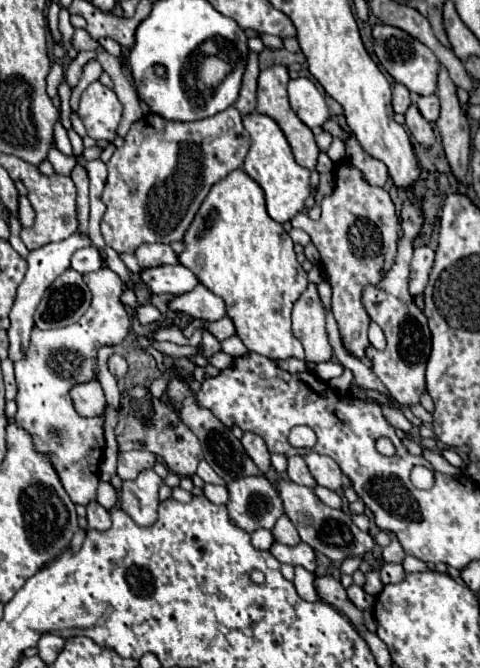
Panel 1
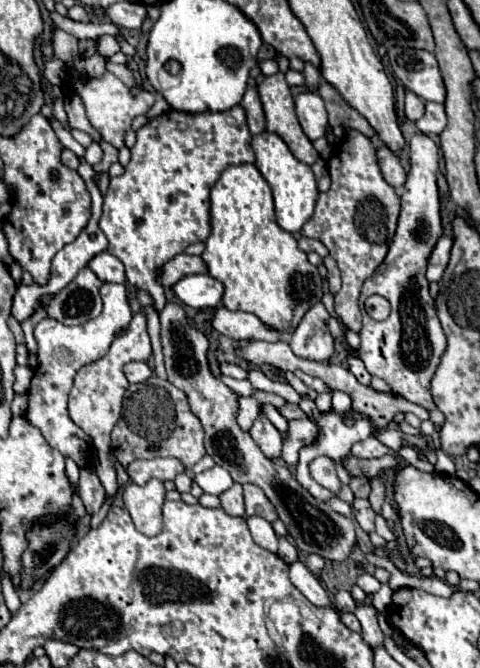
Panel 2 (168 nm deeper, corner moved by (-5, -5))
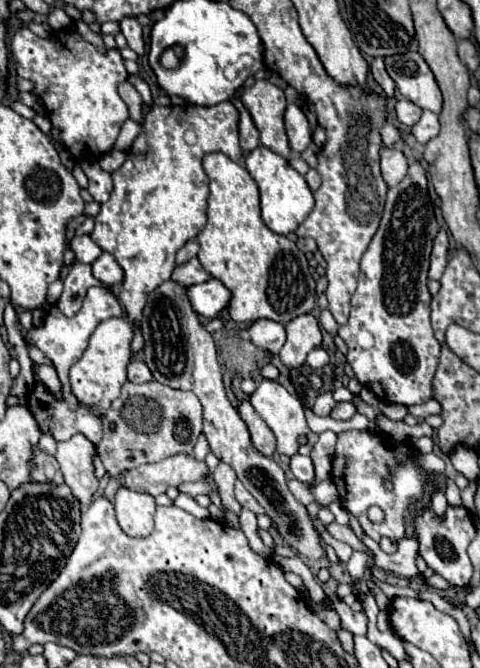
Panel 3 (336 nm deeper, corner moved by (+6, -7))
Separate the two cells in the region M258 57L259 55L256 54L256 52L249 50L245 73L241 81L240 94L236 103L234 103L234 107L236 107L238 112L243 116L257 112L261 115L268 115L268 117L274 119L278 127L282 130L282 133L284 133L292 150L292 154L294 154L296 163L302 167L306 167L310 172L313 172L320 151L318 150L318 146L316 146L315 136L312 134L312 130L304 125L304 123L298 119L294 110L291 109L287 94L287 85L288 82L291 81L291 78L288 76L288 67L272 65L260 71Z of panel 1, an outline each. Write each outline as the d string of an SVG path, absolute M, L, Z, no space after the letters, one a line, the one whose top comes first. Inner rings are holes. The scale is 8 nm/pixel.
M249 50L245 73L241 81L241 89L234 107L243 116L256 112L257 106L257 81L260 74L259 55Z
M272 65L260 71L257 81L256 112L261 115L268 115L268 117L276 121L276 124L278 124L278 127L282 130L282 133L284 133L290 145L296 163L313 172L320 151L318 150L318 146L316 146L315 136L312 134L312 130L304 125L304 123L298 119L294 110L291 109L287 94L287 85L288 82L291 81L288 72L288 67L283 65Z

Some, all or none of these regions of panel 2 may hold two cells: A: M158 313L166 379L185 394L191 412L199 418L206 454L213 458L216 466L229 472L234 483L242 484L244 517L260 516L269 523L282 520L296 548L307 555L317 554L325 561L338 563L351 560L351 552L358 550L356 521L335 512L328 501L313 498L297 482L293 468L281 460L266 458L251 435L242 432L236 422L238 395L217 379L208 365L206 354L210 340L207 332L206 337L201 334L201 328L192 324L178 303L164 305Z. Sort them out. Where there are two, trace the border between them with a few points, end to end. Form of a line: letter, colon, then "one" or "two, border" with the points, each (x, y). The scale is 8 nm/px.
A: two, border (242, 485), (247, 482), (254, 483), (272, 504), (278, 518)

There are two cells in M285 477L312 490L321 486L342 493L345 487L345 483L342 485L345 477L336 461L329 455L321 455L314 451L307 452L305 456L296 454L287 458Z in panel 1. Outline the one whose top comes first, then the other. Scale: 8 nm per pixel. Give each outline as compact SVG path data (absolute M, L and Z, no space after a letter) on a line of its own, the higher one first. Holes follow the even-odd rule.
M309 451L307 455L303 456L303 459L306 460L306 465L308 465L310 474L314 477L317 486L342 493L345 487L345 483L342 485L342 480L345 481L345 477L332 457Z
M297 454L287 458L285 477L293 483L308 487L308 489L313 490L317 486L314 477L310 474L308 465L306 465L306 460L303 459L303 456Z

